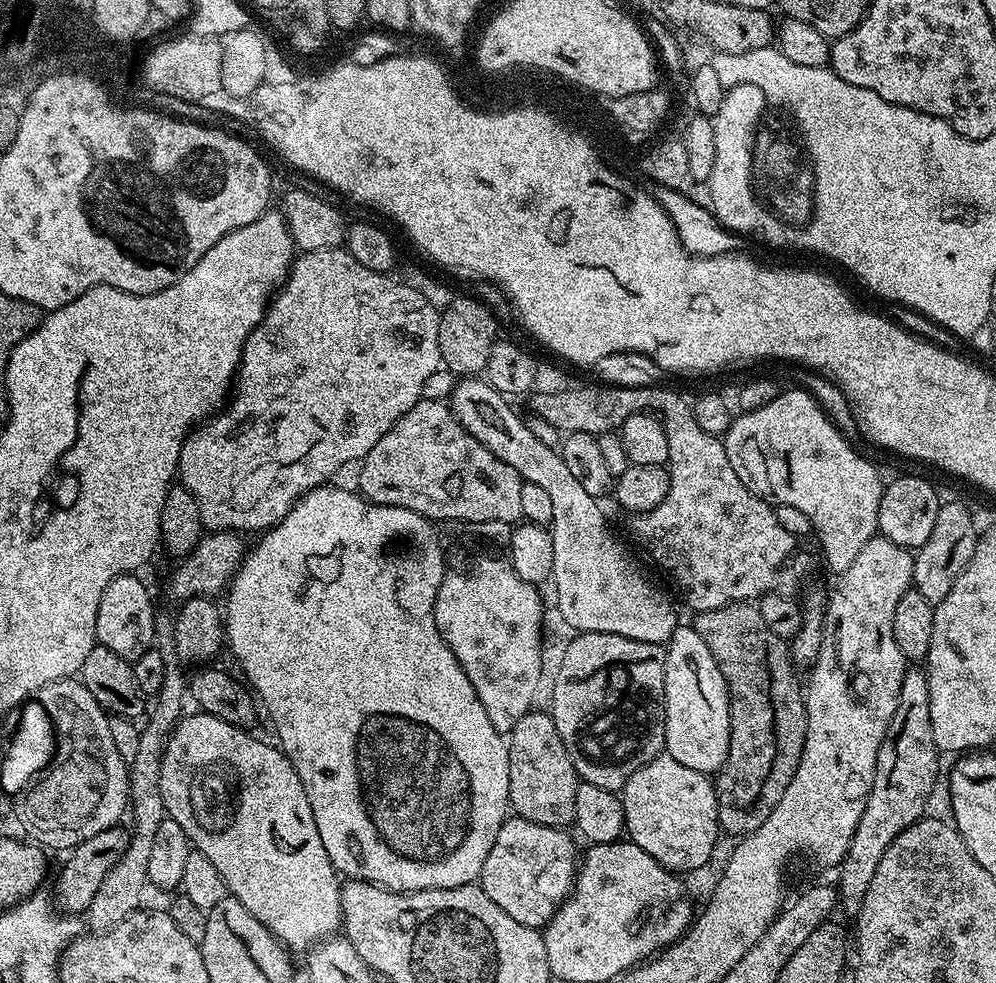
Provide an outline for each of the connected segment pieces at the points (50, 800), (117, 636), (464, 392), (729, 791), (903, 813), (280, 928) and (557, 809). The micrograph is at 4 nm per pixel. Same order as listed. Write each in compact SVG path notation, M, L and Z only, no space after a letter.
M69 678L42 686L38 701L45 707L53 724L55 752L40 774L14 796L14 816L20 819L21 826L32 835L29 837L45 849L71 850L86 842L86 838L94 838L94 834L102 834L102 830L117 827L123 821L120 820L123 816L125 819L129 807L129 765L122 758L114 728L112 730L108 725L109 717L94 694L90 694L90 690L86 690L79 679Z
M136 574L119 576L106 586L106 594L102 594L102 602L98 602L98 618L96 619L96 643L106 646L106 650L114 650L118 658L135 662L142 654L153 651L155 642L155 618L157 609L152 609L152 596L146 585Z
M484 378L457 379L456 389L450 397L450 407L458 422L486 450L490 450L508 466L518 470L520 479L526 484L540 487L550 498L552 523L550 531L554 542L554 570L551 587L556 587L556 608L560 616L576 628L577 633L601 632L618 634L622 638L634 638L638 642L650 642L661 646L667 645L668 639L678 627L676 608L668 601L668 596L636 565L636 560L624 549L624 544L612 533L604 512L600 509L601 501L595 496L586 494L586 489L574 479L573 472L567 468L555 447L551 448L544 440L539 440L528 429L528 424L511 408L509 397L504 396Z
M755 603L727 604L718 610L695 613L694 619L696 621L691 621L690 627L696 631L698 638L702 638L702 642L706 642L706 646L710 646L710 654L714 654L714 662L718 662L718 670L722 670L722 678L728 687L728 753L714 780L718 818L725 833L743 838L758 830L758 826L770 818L774 806L778 806L782 794L786 794L786 786L790 786L790 778L794 778L800 765L808 721L802 680L796 677L792 669L792 660L788 657L789 645L778 638L770 626L766 626L766 618L762 618Z
M912 666L905 671L902 678L902 690L898 698L898 706L894 710L894 718L884 735L882 746L878 750L876 759L876 769L874 770L874 782L866 802L866 810L854 830L854 838L850 838L848 853L838 865L840 871L840 884L838 883L838 896L842 901L842 912L848 915L848 918L854 918L860 913L862 906L862 897L866 894L865 885L874 873L878 870L878 862L882 854L906 830L910 825L915 824L917 820L925 815L924 807L928 804L928 799L932 796L932 787L936 784L936 756L938 749L934 742L934 730L930 726L930 686L928 685L928 674L923 667Z
M196 710L193 713L193 716L185 715L173 729L161 760L161 796L167 819L178 822L178 826L182 826L182 830L186 830L188 843L195 851L206 854L206 858L210 858L210 862L214 862L214 870L218 870L218 874L222 874L224 885L228 887L230 895L238 902L242 902L242 906L246 906L246 910L250 910L250 914L254 914L254 918L258 918L266 925L280 939L280 943L285 948L293 953L300 951L303 953L329 939L333 934L339 933L342 928L340 911L342 880L326 854L326 846L322 846L322 838L318 838L318 826L314 826L312 807L306 798L306 790L302 786L294 766L275 743L267 744L266 741L251 736L253 734L251 731L235 728L222 718L214 718L209 712Z
M547 711L527 712L514 726L508 740L510 758L510 794L508 802L511 811L523 820L538 822L542 826L567 829L575 821L574 794L578 794L581 779L576 775L574 762L566 754L566 746L554 726L554 718Z

